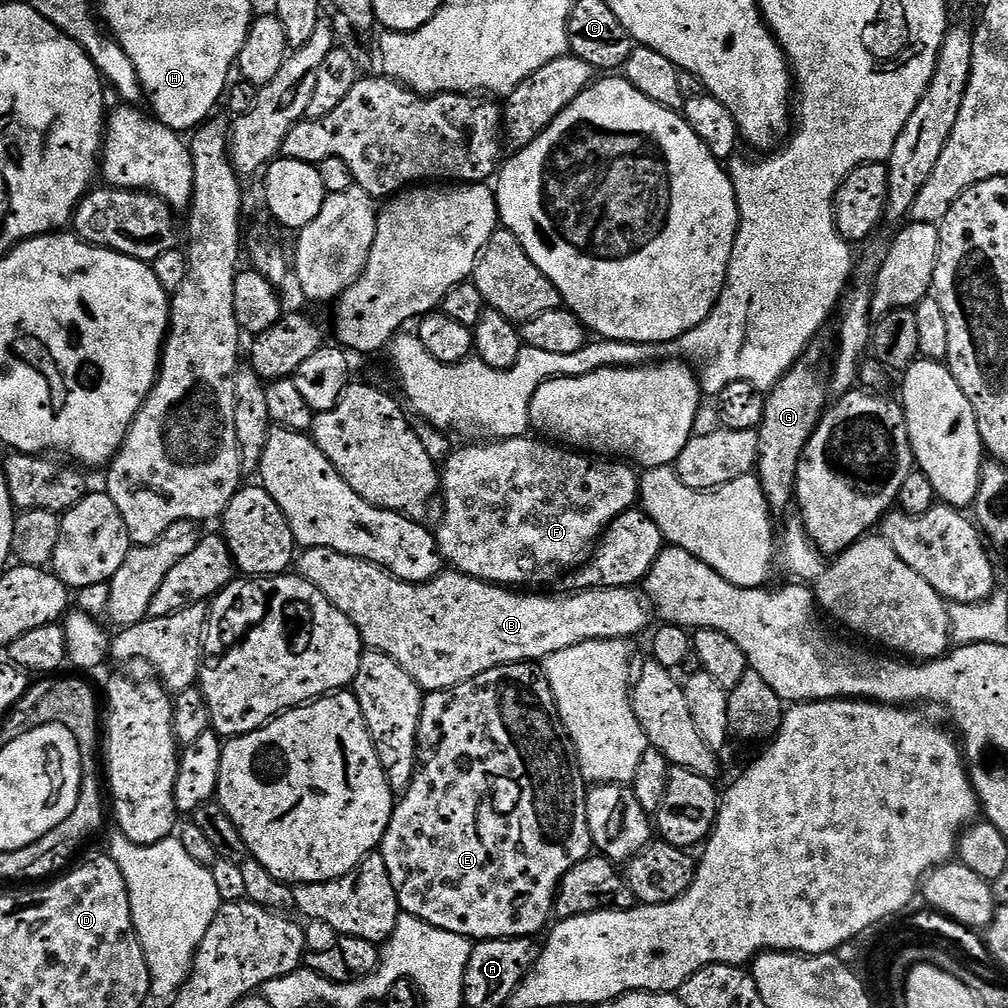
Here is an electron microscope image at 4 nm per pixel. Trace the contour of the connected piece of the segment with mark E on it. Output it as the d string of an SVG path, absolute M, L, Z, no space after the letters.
M532 662L503 664L453 688L425 695L416 739L416 771L413 772L412 779L407 781L402 795L404 797L401 800L399 797L395 801L390 826L378 849L379 855L386 862L386 870L390 870L390 882L394 886L401 913L413 915L440 930L467 936L472 942L539 937L539 932L543 933L553 919L556 891L560 888L562 878L574 866L578 866L578 862L594 852L586 810L588 788L584 775L580 773L580 766L576 763L576 747L568 737L568 731L558 714L550 682Z

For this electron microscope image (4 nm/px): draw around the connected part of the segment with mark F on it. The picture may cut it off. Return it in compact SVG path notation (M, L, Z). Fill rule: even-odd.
M531 435L515 436L509 440L496 438L488 442L492 444L472 444L469 448L457 447L452 456L443 461L442 500L444 496L444 513L440 516L440 525L435 525L434 535L440 547L440 555L455 571L479 580L485 580L487 584L524 586L527 580L532 580L535 576L544 576L547 572L560 572L563 568L575 569L589 555L593 545L603 536L608 523L637 503L640 495L640 481L635 467L624 462L617 462L612 458L593 458L591 455L569 450L559 443L549 442L544 438L532 439Z

